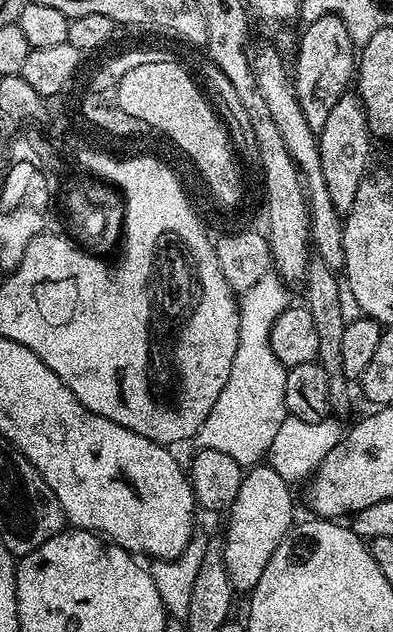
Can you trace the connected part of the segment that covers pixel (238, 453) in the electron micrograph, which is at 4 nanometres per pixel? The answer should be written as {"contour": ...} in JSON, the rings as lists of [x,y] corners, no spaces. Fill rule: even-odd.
{"contour":[[[270,273],[240,296],[239,345],[235,349],[235,361],[231,361],[231,373],[219,401],[211,405],[207,421],[199,425],[189,446],[190,452],[197,454],[207,449],[219,449],[227,453],[243,469],[253,469],[266,458],[271,441],[279,430],[287,414],[284,393],[287,388],[288,370],[275,357],[271,345],[271,329],[276,318],[291,305],[290,288],[280,274]]]}

